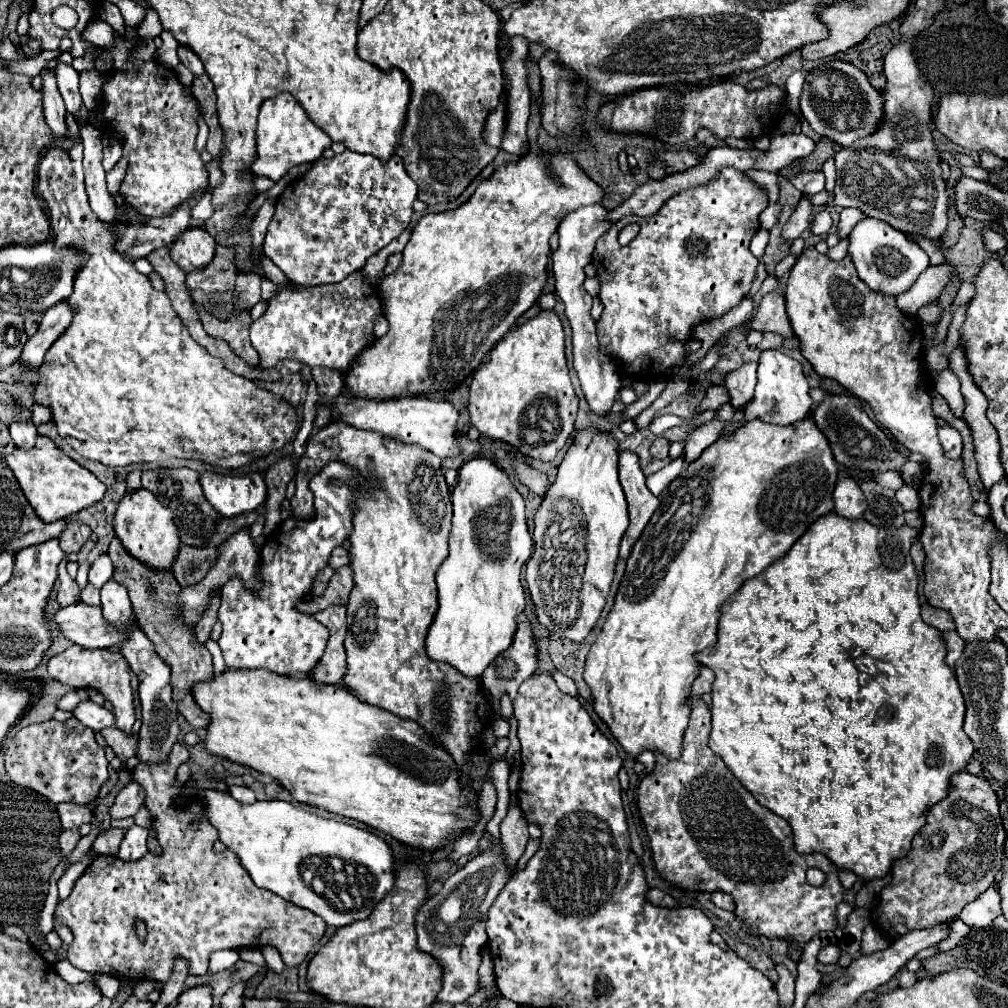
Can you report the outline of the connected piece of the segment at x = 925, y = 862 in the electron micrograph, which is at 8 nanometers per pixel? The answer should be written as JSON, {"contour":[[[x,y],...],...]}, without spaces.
{"contour":[[[968,771],[954,773],[950,777],[948,795],[930,807],[926,825],[920,829],[920,833],[916,833],[910,853],[892,863],[892,881],[882,889],[880,903],[872,913],[872,919],[890,941],[896,941],[912,929],[932,927],[958,917],[964,905],[978,899],[996,881],[996,873],[1004,865],[1004,837],[1006,833],[998,815],[998,799],[990,783],[984,777]]]}

